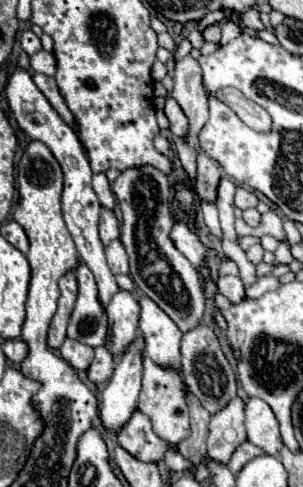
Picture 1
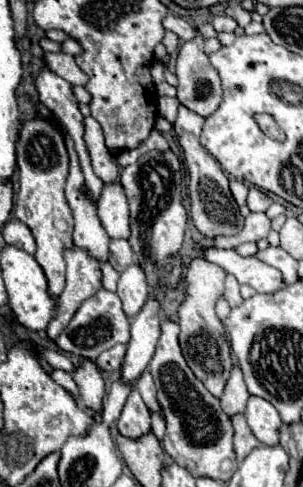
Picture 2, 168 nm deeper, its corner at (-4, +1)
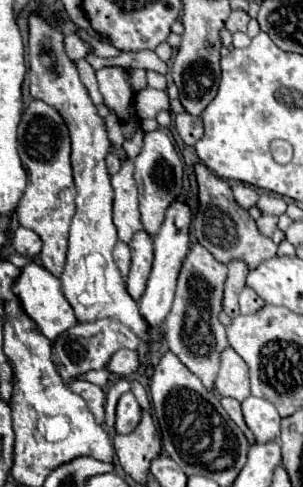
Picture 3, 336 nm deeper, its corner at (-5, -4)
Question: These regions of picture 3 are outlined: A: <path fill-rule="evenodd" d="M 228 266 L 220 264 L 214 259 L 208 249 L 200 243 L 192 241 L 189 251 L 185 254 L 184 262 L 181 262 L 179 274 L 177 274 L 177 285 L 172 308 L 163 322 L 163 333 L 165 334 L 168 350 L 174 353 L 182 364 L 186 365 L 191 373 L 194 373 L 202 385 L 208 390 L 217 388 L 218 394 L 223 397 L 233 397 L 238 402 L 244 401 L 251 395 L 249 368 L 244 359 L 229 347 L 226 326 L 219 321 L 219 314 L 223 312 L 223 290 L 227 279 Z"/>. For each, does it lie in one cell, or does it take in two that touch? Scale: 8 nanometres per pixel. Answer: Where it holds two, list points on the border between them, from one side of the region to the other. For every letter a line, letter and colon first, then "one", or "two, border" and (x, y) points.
A: two, border (228, 346), (219, 353), (219, 365), (214, 386)

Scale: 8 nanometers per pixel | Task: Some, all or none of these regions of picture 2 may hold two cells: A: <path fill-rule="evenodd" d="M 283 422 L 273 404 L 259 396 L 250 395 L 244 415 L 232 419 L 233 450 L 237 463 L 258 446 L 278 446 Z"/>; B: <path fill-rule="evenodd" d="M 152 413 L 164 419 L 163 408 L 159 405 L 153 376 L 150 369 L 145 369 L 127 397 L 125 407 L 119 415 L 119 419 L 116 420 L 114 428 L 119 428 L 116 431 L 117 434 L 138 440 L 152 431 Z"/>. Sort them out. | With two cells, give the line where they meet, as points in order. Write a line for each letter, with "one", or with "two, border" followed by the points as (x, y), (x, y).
A: two, border (244, 415), (247, 426), (260, 444)
B: two, border (135, 386), (142, 401), (151, 413)

